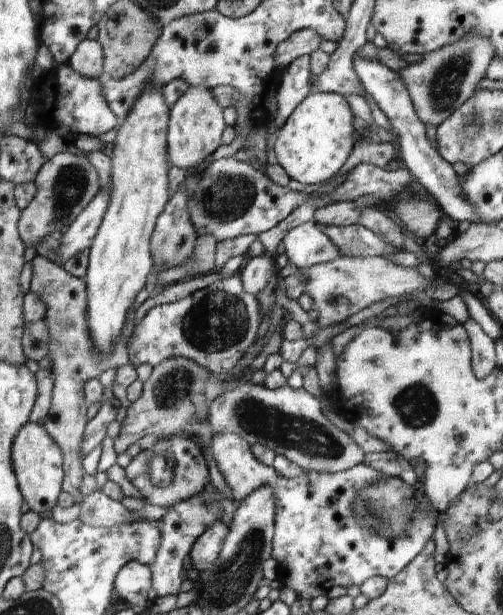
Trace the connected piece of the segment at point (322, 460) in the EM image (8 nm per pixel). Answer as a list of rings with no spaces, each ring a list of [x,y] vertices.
[[[246,382],[214,401],[209,423],[214,436],[224,433],[240,435],[251,447],[264,445],[277,455],[284,455],[302,470],[342,472],[365,462],[365,453],[356,441],[328,421],[322,414],[321,401],[304,388],[294,390],[286,384],[270,390]]]

